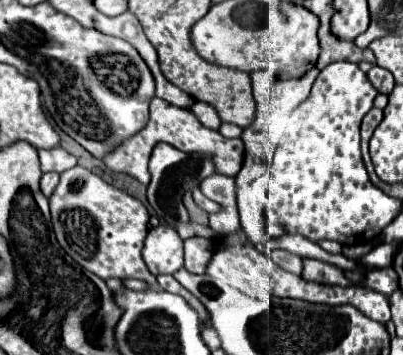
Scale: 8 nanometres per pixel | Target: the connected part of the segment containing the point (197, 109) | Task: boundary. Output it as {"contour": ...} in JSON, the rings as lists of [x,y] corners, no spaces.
{"contour":[[[195,103],[195,105],[191,107],[191,111],[193,111],[195,117],[201,121],[201,125],[205,125],[205,127],[209,127],[209,129],[219,129],[221,119],[219,119],[217,111],[215,111],[211,105],[207,105],[207,103]]]}

